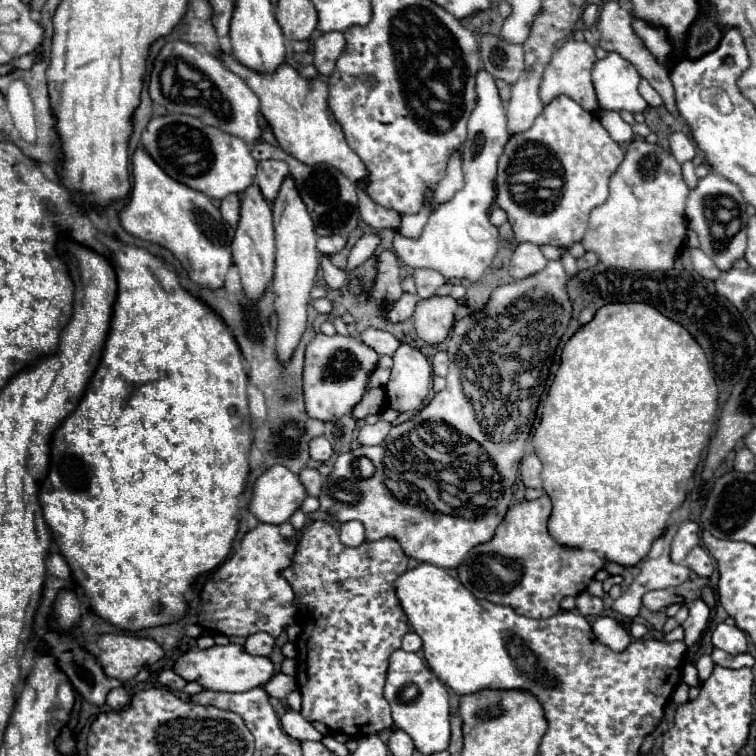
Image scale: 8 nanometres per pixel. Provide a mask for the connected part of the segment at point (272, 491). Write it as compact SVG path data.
M284 466L268 468L252 488L250 512L268 524L286 522L306 498L306 490L298 476Z

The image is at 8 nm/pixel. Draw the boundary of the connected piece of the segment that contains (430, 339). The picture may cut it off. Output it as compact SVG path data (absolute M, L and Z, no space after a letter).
M432 296L418 302L412 316L416 334L428 344L440 344L454 324L456 308L458 302L452 296Z

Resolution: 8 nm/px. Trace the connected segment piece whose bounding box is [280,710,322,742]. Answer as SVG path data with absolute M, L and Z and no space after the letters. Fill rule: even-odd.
M288 710L288 712L282 716L280 722L282 722L284 732L286 732L288 736L292 736L294 740L304 742L304 740L320 740L320 738L322 738L322 734L320 734L302 714L298 714L298 712Z

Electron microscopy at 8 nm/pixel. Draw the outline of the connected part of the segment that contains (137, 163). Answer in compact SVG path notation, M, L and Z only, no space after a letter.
M138 144L132 154L132 176L134 184L130 190L130 200L118 214L122 228L136 238L168 248L182 262L192 282L220 288L228 266L232 264L230 242L234 238L234 228L220 220L218 208L206 194L200 194L198 190L170 178L142 144Z

